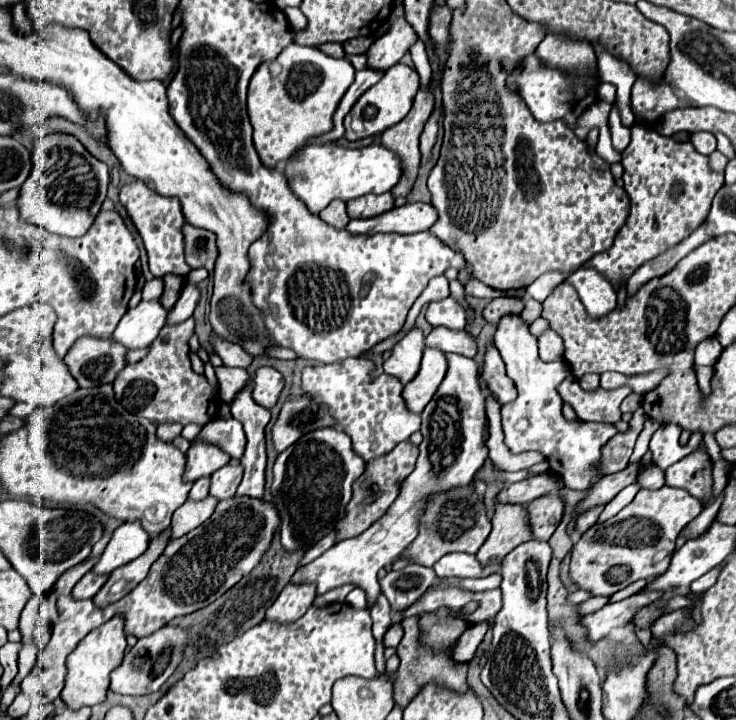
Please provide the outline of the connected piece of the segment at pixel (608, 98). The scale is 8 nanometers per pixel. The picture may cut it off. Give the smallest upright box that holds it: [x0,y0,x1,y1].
[598,82,616,104]

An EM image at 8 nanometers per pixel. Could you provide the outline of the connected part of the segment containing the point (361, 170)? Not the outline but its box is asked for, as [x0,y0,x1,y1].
[286,144,402,214]

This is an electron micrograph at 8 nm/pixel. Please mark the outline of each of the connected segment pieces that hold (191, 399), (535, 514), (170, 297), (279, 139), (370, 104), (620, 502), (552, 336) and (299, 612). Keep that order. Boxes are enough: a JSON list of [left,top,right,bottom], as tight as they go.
[[114,318,218,426],[528,494,564,540],[162,274,184,310],[248,44,354,168],[344,64,420,142],[596,483,640,524],[538,329,562,362],[266,582,316,624]]

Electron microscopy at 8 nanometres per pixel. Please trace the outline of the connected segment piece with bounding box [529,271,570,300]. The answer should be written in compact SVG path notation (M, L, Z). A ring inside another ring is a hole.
M558 271L541 275L529 286L530 298L534 298L534 300L546 300L546 296L548 296L557 285L562 284L562 282L566 280L566 276L570 276L570 274L564 274L564 272Z

